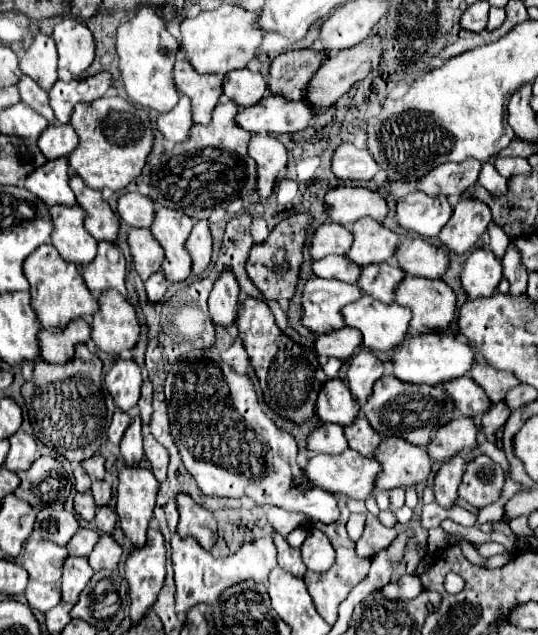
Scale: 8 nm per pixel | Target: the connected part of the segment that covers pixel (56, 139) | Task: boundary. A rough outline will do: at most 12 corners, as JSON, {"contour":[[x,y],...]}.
{"contour":[[52,124],[38,146],[48,160],[70,156],[78,136],[70,124]]}

